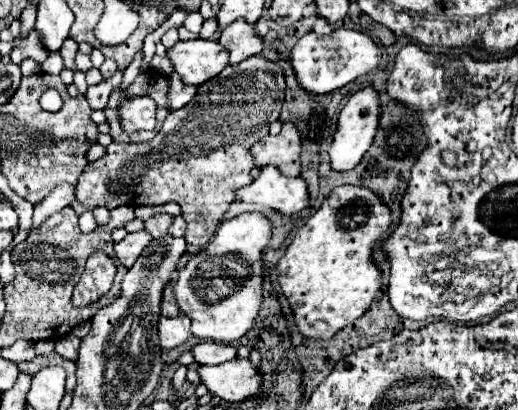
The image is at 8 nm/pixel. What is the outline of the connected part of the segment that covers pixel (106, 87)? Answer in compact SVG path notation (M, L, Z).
M117 72L115 76L107 78L109 82L101 82L101 84L97 84L97 86L89 86L89 90L87 90L87 102L89 102L89 106L91 106L93 110L105 110L107 100L109 100L111 92L119 86L121 78L123 78L123 74Z

